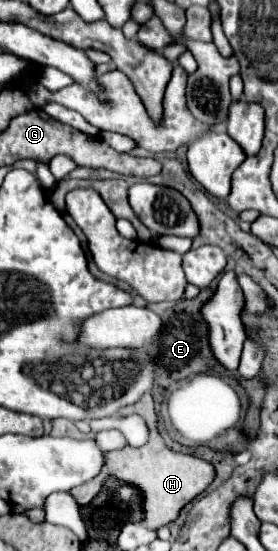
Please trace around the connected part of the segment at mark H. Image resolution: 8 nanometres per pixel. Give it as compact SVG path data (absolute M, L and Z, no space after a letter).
M144 394L136 404L126 406L126 408L116 412L116 416L130 416L130 414L140 414L146 420L146 426L148 426L148 432L150 432L148 442L144 446L140 446L140 448L134 448L134 446L126 444L120 450L106 452L106 462L104 462L100 474L96 478L92 478L90 482L70 490L70 494L74 496L78 506L86 506L98 494L98 490L102 488L102 480L106 476L114 476L122 484L136 486L142 492L144 522L146 522L148 528L158 530L158 528L170 524L172 520L176 520L180 510L190 500L194 500L198 494L202 494L208 488L208 484L214 480L214 468L212 468L212 464L208 464L208 462L204 462L204 460L200 460L196 456L176 454L176 452L170 452L164 446L164 442L162 442L162 438L160 438L160 434L156 430L156 412L154 412L154 404L152 404L150 394Z

